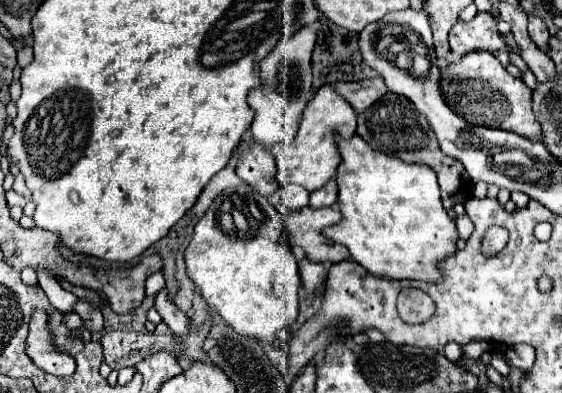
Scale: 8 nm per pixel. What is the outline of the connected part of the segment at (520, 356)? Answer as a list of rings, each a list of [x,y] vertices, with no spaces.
[[[515,345],[515,347],[509,347],[507,357],[511,367],[527,371],[535,361],[535,349],[531,345]]]

